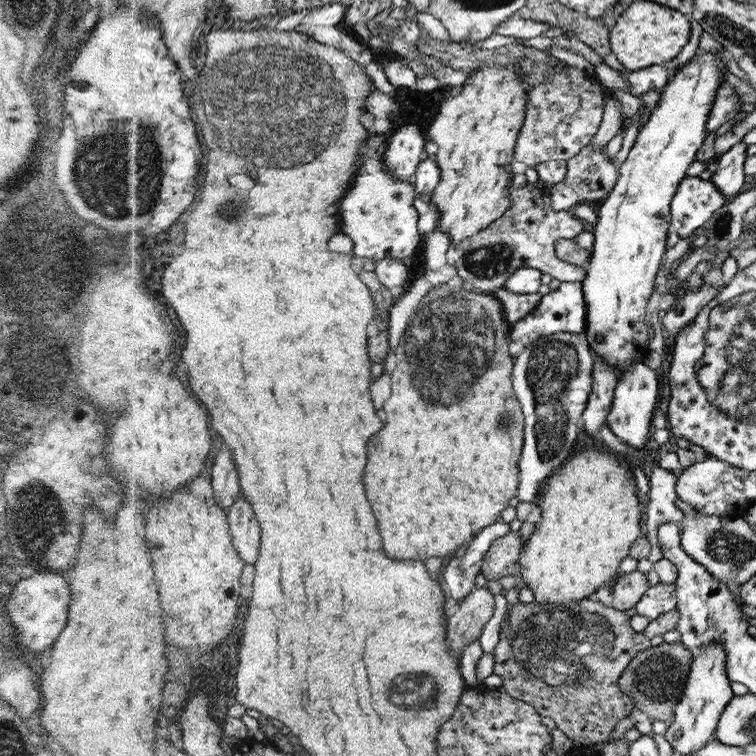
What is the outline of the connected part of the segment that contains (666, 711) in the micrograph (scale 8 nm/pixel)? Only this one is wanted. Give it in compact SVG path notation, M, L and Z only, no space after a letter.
M664 641L658 646L651 646L639 652L631 660L630 666L623 671L620 684L624 685L627 696L635 700L639 714L648 716L652 720L670 722L674 706L678 706L682 699L682 692L685 691L684 682L690 672L693 655L686 646L680 644L680 641L674 643Z

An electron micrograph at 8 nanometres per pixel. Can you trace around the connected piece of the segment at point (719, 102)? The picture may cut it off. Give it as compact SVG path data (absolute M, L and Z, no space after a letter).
M726 80L720 84L720 88L716 93L713 110L711 116L708 117L707 133L717 130L724 122L736 118L736 115L742 112L741 109L744 104L739 100L734 88Z

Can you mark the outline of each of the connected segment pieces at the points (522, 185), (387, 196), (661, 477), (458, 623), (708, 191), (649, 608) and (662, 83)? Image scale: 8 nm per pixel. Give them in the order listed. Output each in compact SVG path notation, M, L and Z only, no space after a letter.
M516 173L512 174L511 206L508 210L483 231L462 240L459 244L453 244L447 251L447 263L456 268L457 274L462 277L465 284L472 283L472 287L480 288L480 291L484 292L492 292L504 287L504 283L511 278L513 272L526 267L536 268L561 282L582 282L586 278L586 266L576 266L560 260L556 256L556 246L559 239L573 239L586 229L587 224L575 215L554 208L548 189L534 186L528 182L524 173Z
M375 133L368 137L364 145L364 153L360 155L358 174L348 189L340 208L344 218L342 232L354 238L356 242L356 256L379 261L388 257L406 258L414 254L414 250L422 244L422 237L418 231L418 211L412 205L414 202L414 188L408 181L392 177L390 171L384 171L384 150L389 138Z
M658 467L650 474L648 508L645 510L645 516L648 525L647 538L652 544L647 559L652 563L663 558L658 541L660 522L682 522L685 518L684 512L676 506L676 484L677 476L671 471Z
M485 585L475 587L459 603L458 610L448 617L446 641L452 655L460 658L470 641L480 638L486 622L494 614L494 595Z
M688 176L682 180L672 200L672 226L680 237L699 233L703 224L726 203L712 182Z
M661 583L649 587L635 606L637 614L648 618L648 620L656 620L662 614L677 607L678 591L674 585L667 586Z
M652 65L646 68L621 72L622 78L628 82L628 90L635 97L644 94L648 90L659 90L667 85L671 79L668 70L662 65Z

